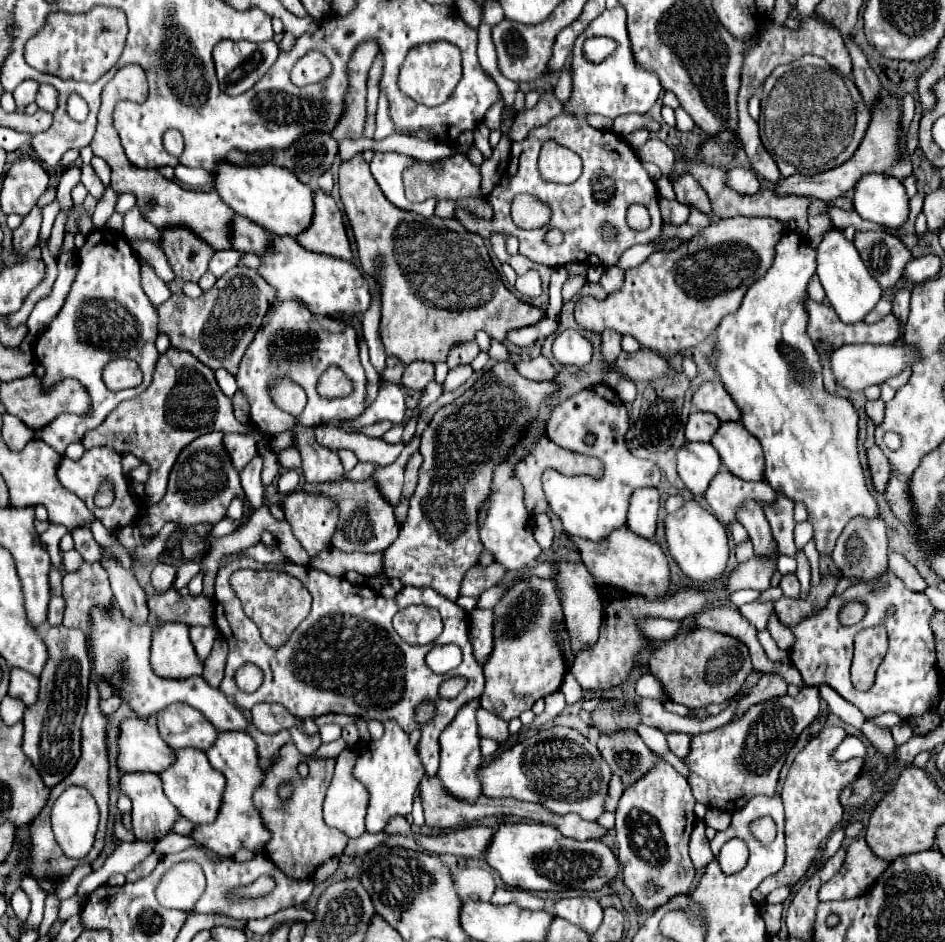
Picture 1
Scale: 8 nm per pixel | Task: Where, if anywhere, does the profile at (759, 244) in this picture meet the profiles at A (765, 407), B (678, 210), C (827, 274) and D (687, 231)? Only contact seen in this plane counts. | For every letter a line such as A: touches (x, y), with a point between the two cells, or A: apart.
A: touches (752, 284)
B: apart
C: apart
D: touches (700, 232)

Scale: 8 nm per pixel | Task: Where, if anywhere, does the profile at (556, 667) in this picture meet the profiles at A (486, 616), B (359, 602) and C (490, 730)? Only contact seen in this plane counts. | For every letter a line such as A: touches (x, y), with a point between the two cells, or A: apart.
A: touches (493, 637)
B: touches (484, 681)
C: touches (494, 714)

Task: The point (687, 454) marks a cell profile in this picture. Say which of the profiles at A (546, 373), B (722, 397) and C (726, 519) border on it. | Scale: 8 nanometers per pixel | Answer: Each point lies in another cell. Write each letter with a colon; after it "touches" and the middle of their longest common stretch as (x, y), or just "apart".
A: apart
B: apart
C: touches (711, 480)

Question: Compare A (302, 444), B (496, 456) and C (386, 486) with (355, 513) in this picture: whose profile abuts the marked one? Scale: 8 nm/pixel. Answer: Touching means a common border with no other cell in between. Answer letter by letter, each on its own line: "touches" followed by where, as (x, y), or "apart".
A: touches (333, 482)
B: touches (395, 539)
C: touches (380, 494)

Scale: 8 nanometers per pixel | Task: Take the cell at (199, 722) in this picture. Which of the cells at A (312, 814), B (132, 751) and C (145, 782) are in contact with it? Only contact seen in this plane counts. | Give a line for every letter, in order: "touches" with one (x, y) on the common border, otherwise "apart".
A: apart
B: touches (162, 736)
C: apart

